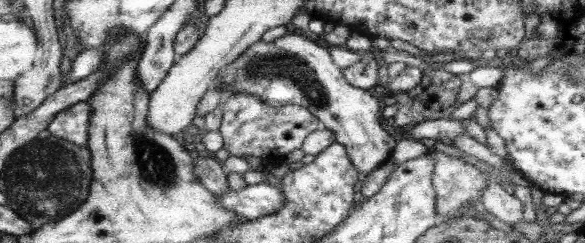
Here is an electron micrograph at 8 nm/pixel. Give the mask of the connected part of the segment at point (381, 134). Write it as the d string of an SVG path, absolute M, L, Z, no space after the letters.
M298 32L287 33L272 42L255 43L235 62L223 67L216 86L223 92L220 107L227 96L245 92L259 96L275 108L299 104L310 109L321 125L334 133L336 141L346 147L355 168L365 175L379 168L397 146L395 138L380 124L377 98L347 81L331 52Z

